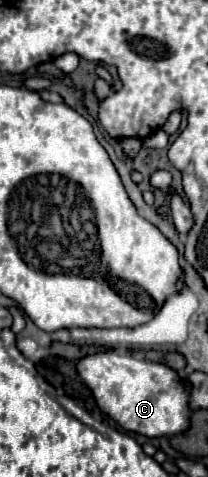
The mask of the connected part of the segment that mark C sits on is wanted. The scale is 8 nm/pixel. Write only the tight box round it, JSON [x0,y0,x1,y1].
[76,350,188,438]

